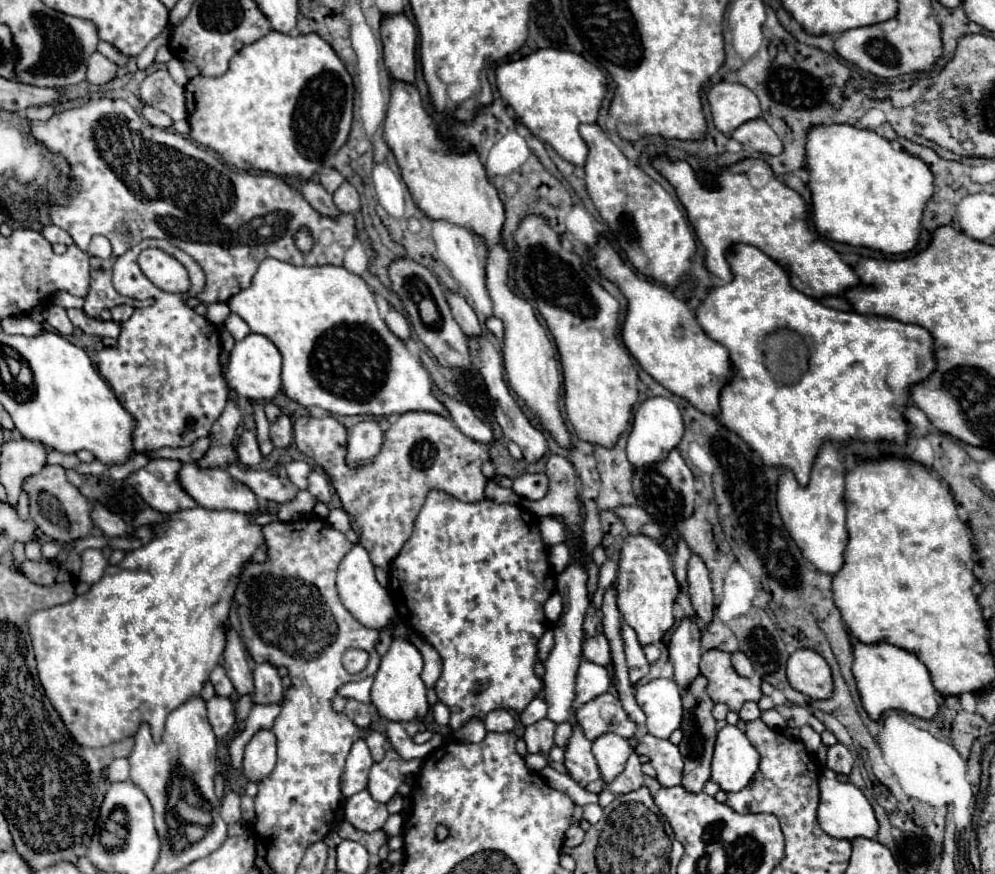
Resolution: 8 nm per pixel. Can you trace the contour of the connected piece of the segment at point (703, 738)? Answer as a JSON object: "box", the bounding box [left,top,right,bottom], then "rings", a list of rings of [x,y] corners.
{"box":[679,675,717,793],"rings":[[[697,675],[683,691],[681,691],[681,699],[683,699],[683,721],[681,721],[681,729],[683,729],[683,741],[679,743],[679,751],[685,759],[685,769],[683,769],[683,781],[681,785],[687,791],[699,793],[705,785],[705,781],[711,775],[711,757],[713,757],[713,745],[715,745],[715,737],[717,737],[717,729],[715,729],[715,719],[711,715],[713,711],[713,701],[707,695],[707,681],[703,675]]]}

